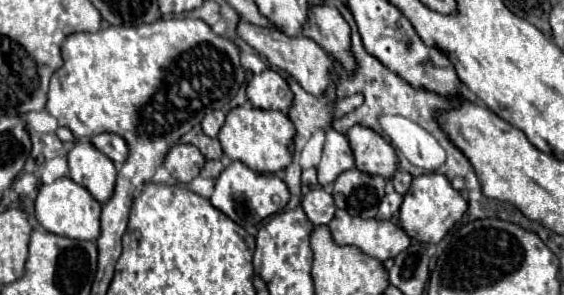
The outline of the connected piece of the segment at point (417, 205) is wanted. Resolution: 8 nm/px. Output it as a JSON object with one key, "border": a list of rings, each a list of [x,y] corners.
{"border":[[[426,173],[414,177],[404,201],[400,205],[398,223],[412,239],[420,243],[438,243],[466,213],[468,205],[464,197],[450,185],[450,181],[442,173]]]}

